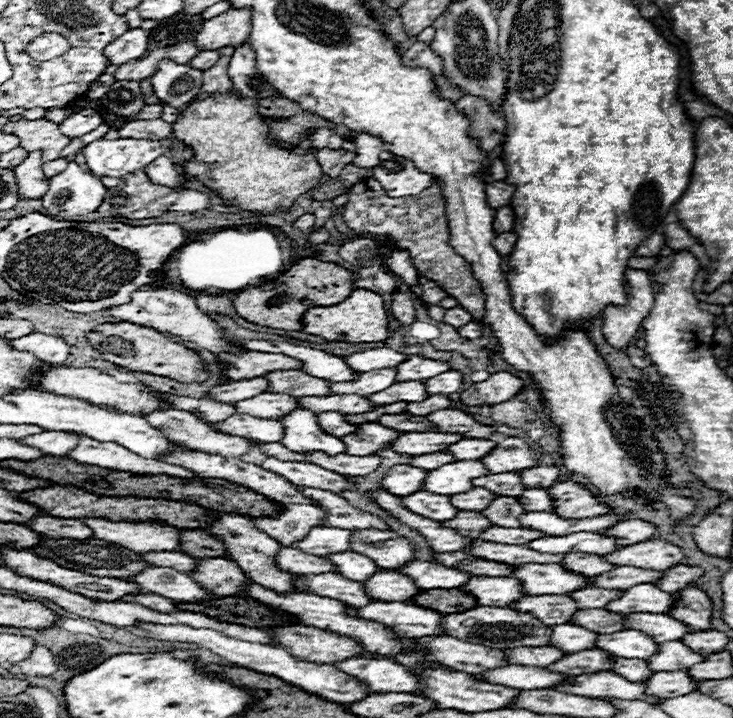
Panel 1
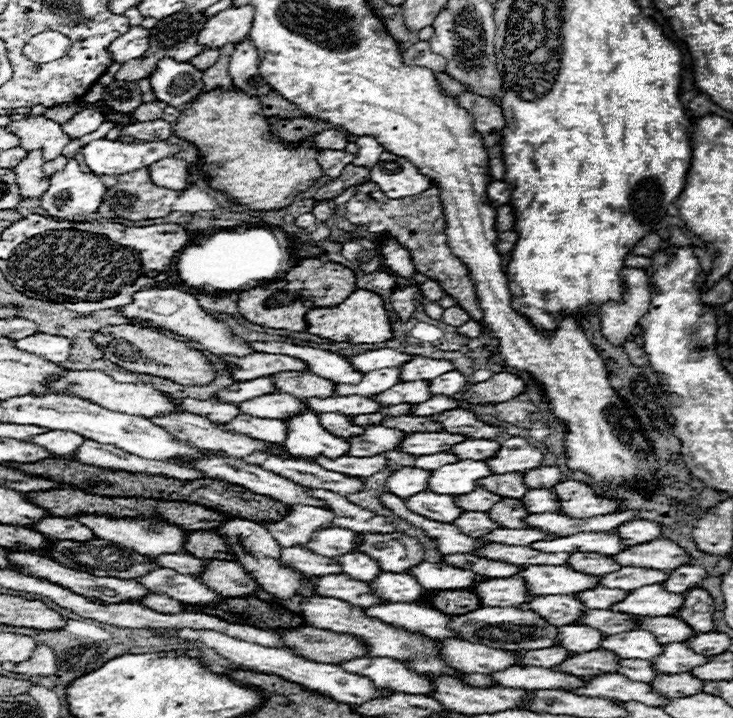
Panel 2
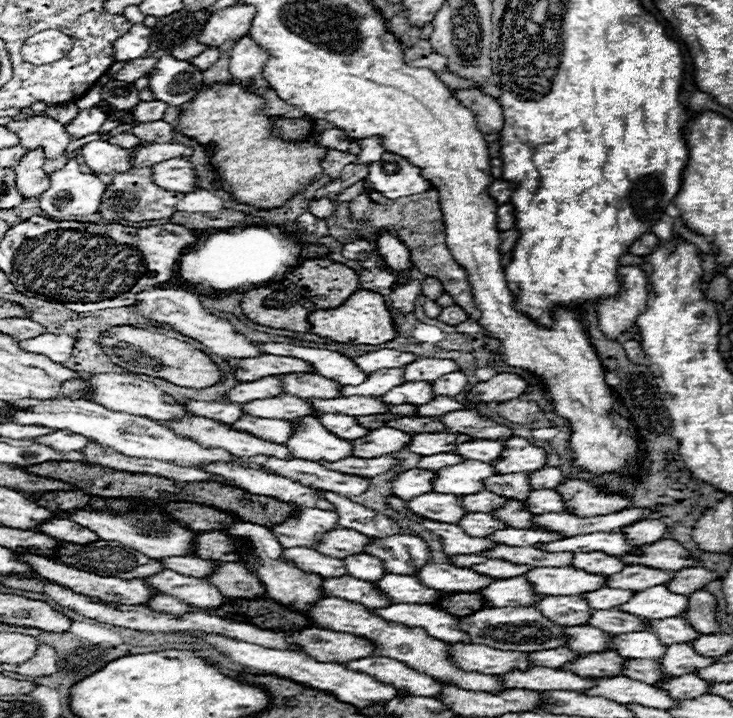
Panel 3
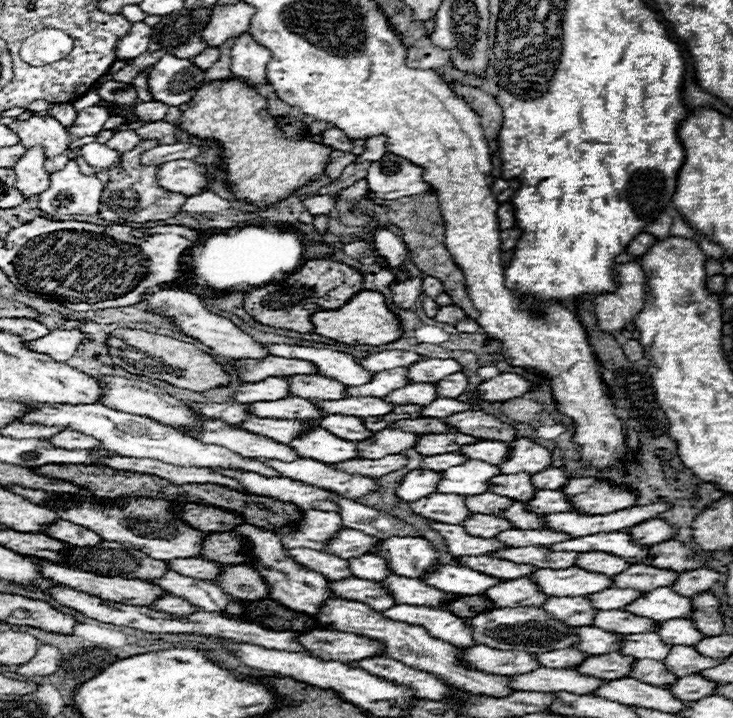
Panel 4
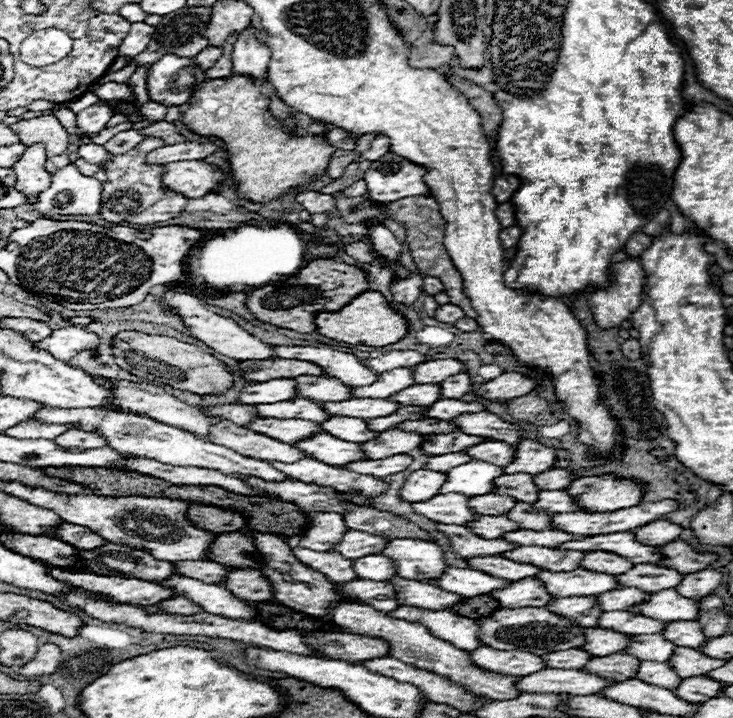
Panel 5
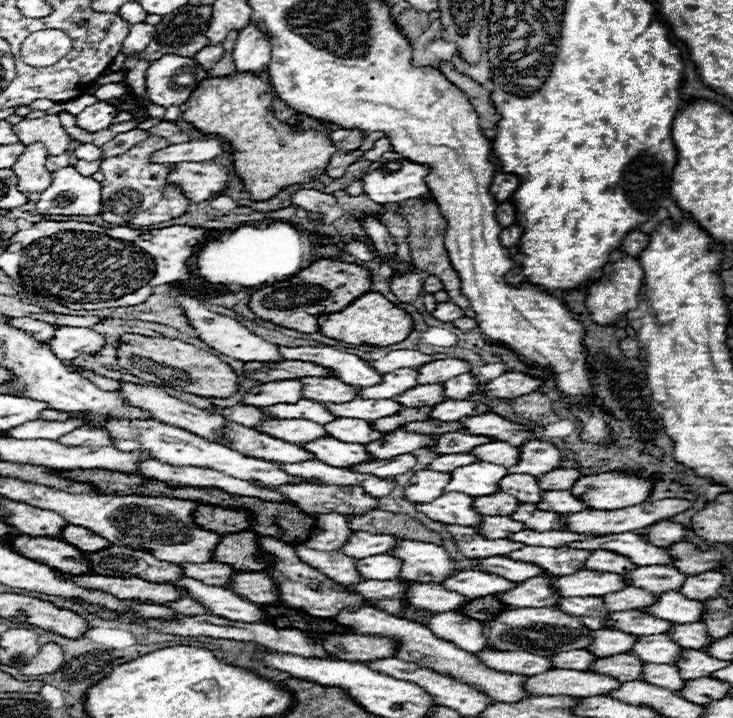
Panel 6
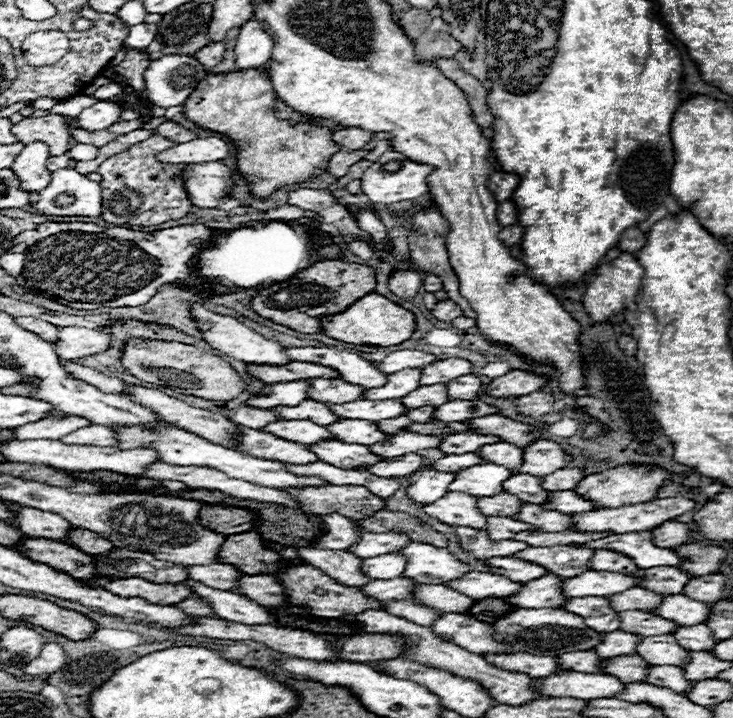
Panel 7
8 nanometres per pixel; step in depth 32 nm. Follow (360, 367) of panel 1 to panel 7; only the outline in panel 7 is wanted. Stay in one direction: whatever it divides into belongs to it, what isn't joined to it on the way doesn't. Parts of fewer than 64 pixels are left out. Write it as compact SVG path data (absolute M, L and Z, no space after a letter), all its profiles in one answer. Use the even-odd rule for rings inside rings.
M398 350L398 352L388 354L384 360L376 362L376 366L380 366L380 370L384 370L384 374L394 374L404 368L426 368L428 364L432 364L436 360L438 358L434 354L426 354L420 350Z

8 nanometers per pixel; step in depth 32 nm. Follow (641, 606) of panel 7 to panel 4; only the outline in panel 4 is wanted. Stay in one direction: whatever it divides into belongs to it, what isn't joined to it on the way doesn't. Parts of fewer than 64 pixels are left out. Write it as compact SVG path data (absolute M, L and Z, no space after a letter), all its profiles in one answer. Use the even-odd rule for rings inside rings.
M612 588L612 590L604 590L600 594L592 594L592 604L598 610L620 610L624 606L628 606L630 602L638 600L642 596L642 592L638 590L630 590L630 588Z

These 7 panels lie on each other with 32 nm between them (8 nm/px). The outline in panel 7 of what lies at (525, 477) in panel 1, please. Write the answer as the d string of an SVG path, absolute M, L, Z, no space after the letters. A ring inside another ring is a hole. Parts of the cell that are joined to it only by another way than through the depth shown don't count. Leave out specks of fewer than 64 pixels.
M564 468L556 470L556 474L550 474L544 478L544 490L560 492L560 490L574 490L580 484L580 478L586 478L582 468Z

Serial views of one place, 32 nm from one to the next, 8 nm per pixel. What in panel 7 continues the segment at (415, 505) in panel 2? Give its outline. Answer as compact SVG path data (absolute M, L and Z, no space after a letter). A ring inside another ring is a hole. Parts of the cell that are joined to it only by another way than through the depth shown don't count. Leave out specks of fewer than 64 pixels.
M448 492L444 498L424 506L424 512L450 526L486 528L486 516L476 506L478 498L464 492Z

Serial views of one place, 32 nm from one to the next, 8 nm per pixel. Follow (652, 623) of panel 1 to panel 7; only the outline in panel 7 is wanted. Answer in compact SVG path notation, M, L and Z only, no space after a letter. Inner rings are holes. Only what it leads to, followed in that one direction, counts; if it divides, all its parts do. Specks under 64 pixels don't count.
M680 626L680 630L674 634L676 642L680 642L680 646L684 646L686 650L692 652L712 652L712 648L716 646L716 638L712 636L712 632L708 630L708 626Z

